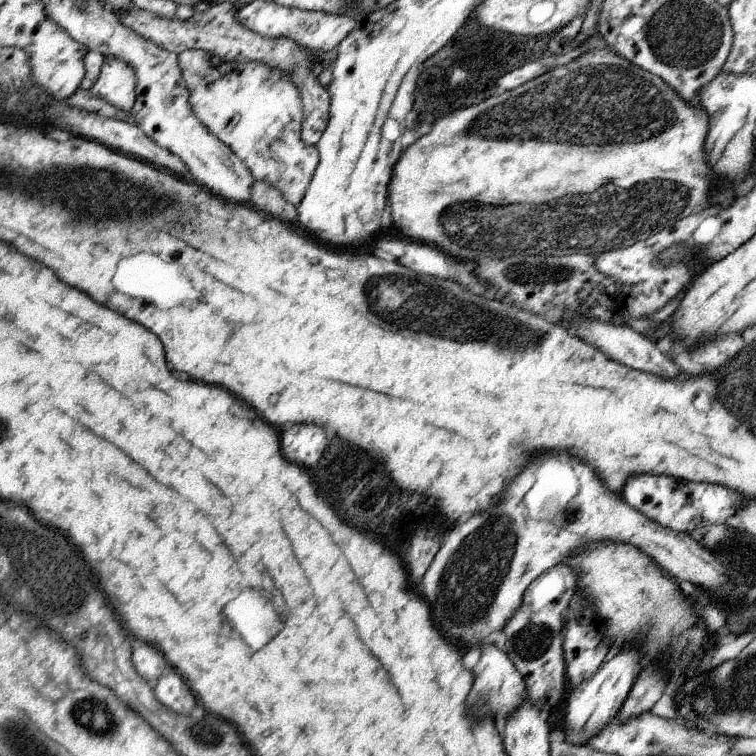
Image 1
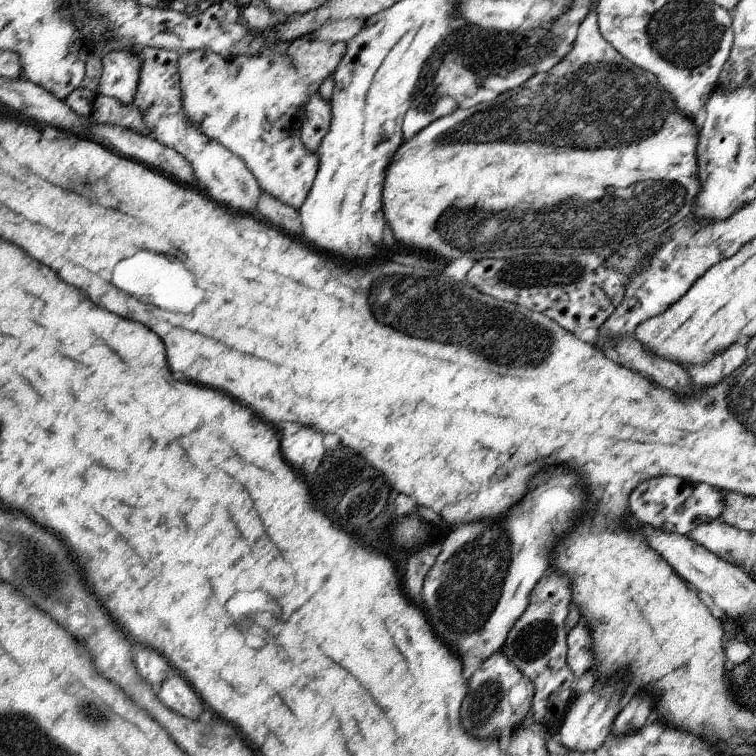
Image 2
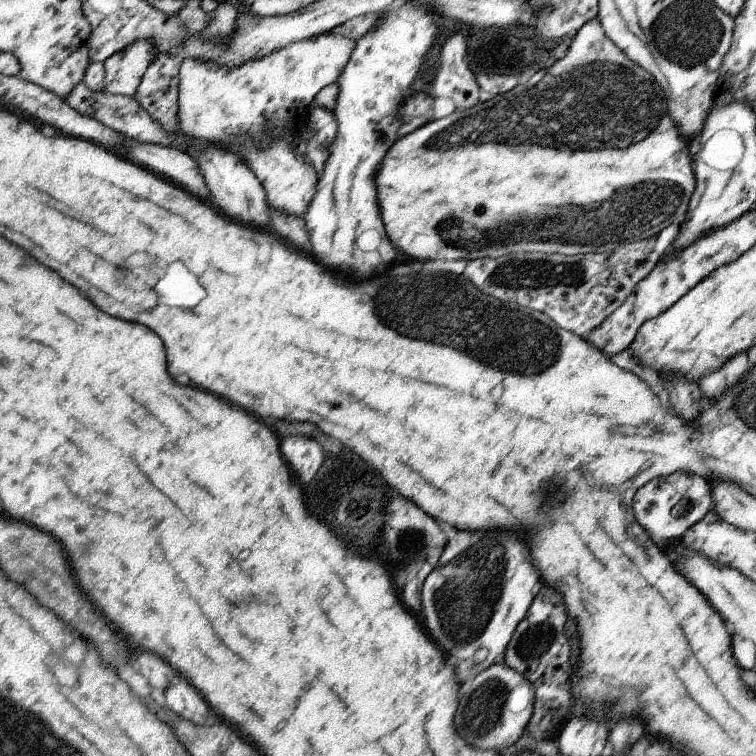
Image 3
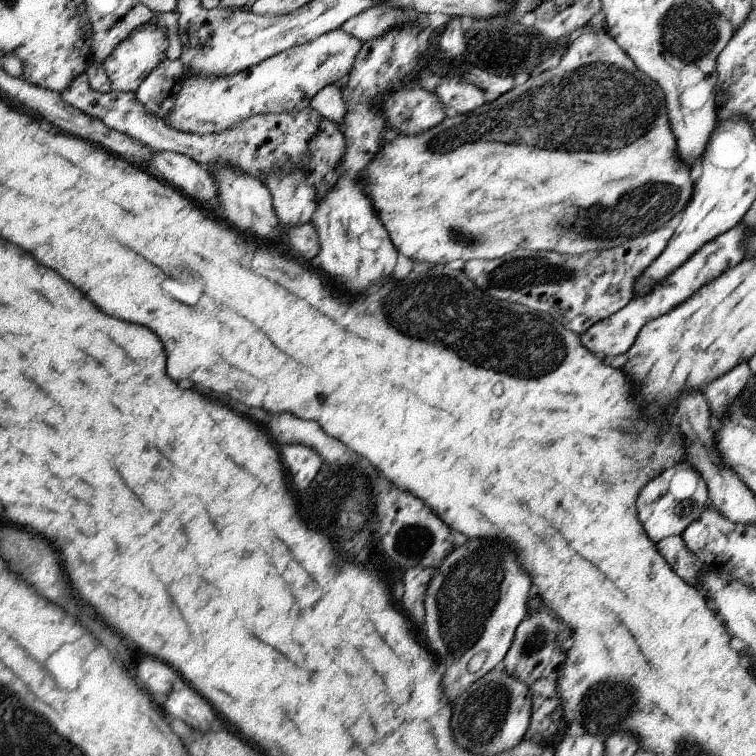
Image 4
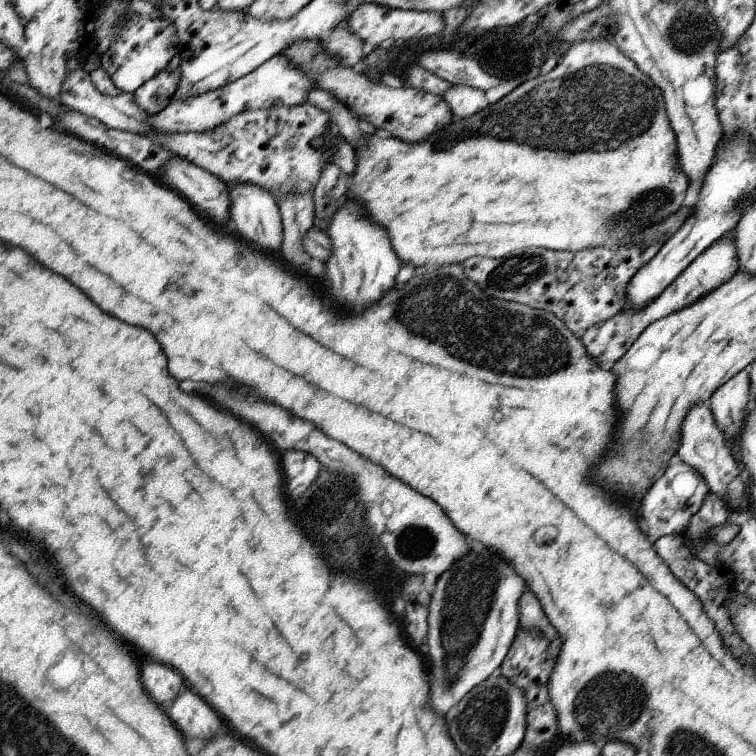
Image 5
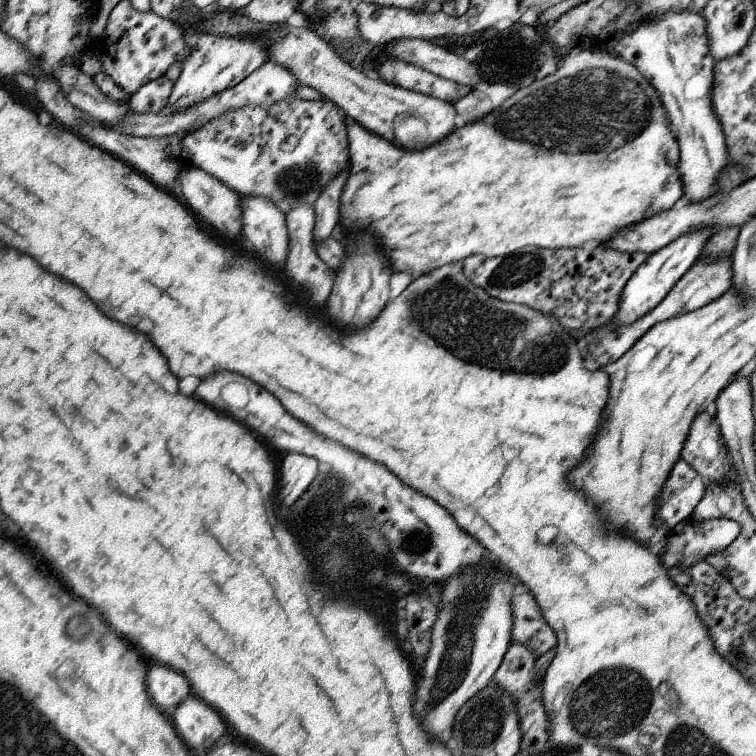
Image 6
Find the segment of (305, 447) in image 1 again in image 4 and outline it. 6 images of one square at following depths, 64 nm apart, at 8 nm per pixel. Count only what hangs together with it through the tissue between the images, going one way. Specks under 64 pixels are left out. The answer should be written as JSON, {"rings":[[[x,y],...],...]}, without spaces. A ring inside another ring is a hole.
{"rings":[[[288,444],[282,446],[282,462],[288,474],[292,476],[292,486],[296,490],[308,488],[322,466],[322,460],[314,450],[304,446],[288,446]]]}

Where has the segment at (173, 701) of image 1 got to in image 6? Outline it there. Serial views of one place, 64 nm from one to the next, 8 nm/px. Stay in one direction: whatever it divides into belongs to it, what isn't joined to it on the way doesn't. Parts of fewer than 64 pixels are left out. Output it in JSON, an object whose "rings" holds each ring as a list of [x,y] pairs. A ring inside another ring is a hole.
{"rings":[[[192,696],[178,704],[174,726],[178,726],[178,734],[186,738],[186,746],[190,746],[192,750],[204,748],[205,752],[210,751],[226,732],[220,716],[202,700]]]}

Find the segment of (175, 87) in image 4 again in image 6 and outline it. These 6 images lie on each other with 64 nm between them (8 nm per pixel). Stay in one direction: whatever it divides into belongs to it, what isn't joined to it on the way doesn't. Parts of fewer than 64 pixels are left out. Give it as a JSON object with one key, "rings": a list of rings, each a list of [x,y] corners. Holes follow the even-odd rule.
{"rings":[[[160,76],[144,84],[127,100],[132,113],[160,113],[166,108],[166,102],[172,94],[174,83],[166,76]]]}

